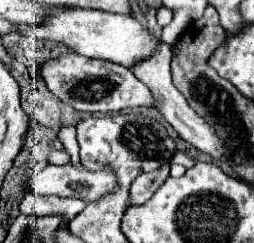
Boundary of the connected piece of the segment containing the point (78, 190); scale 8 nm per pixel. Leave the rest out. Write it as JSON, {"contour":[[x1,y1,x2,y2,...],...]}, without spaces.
{"contour":[[47,165,31,179,29,189,41,195,97,201,107,191,111,191,115,183,115,175,109,169,93,173,89,169,75,169,73,165]]}

